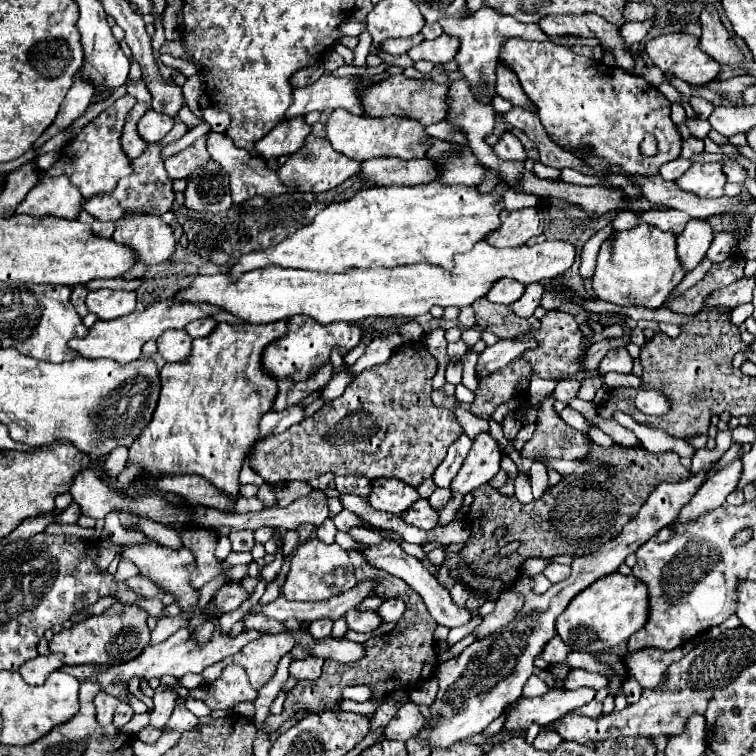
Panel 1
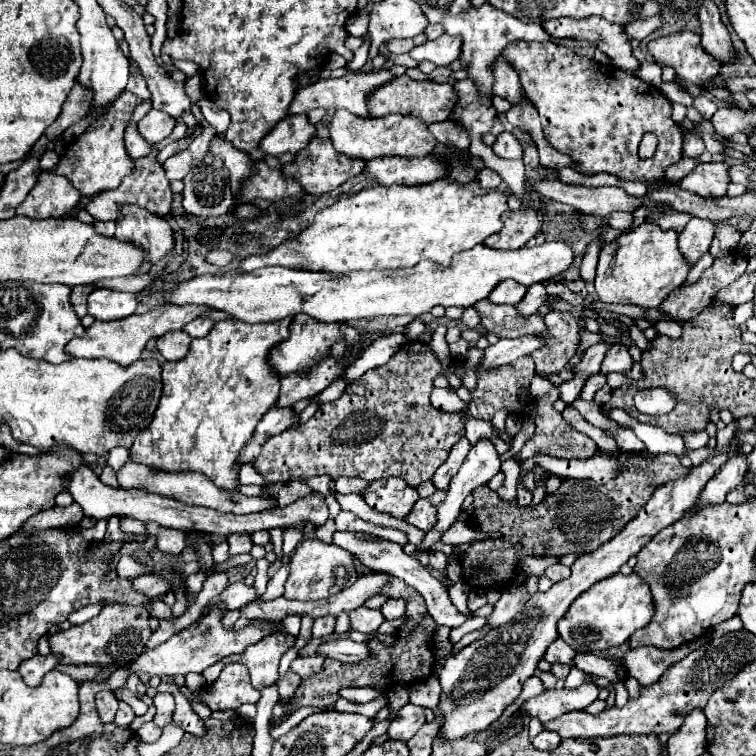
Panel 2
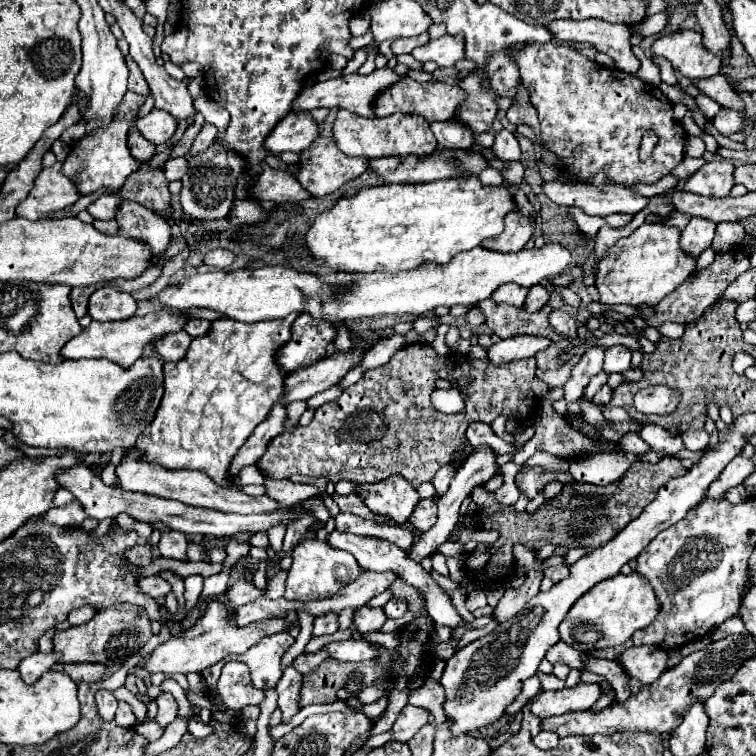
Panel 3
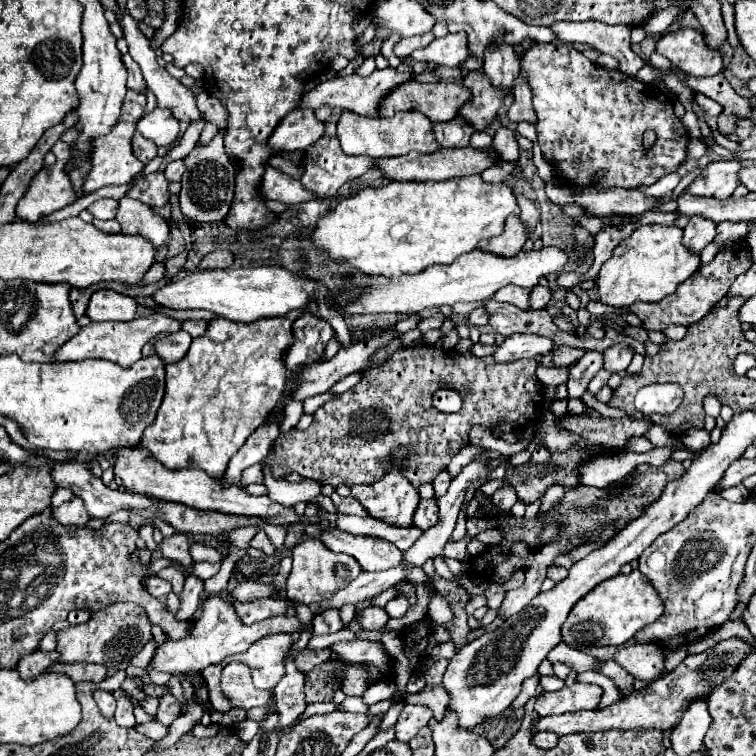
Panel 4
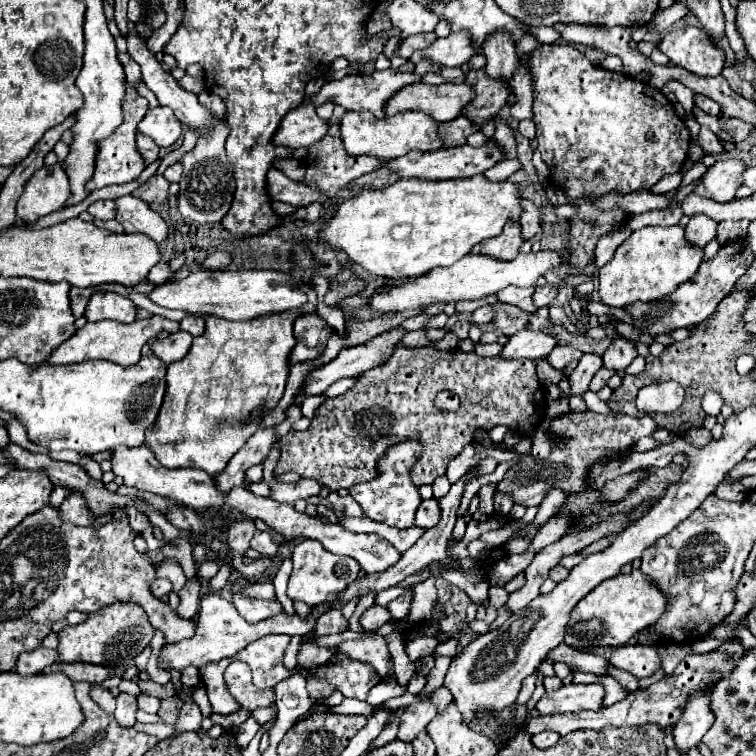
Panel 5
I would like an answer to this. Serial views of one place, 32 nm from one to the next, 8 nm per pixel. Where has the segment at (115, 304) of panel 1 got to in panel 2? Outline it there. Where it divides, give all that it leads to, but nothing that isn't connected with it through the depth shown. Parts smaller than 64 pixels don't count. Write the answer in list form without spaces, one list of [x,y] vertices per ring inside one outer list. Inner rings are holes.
[[[98,288],[88,296],[88,314],[96,320],[122,320],[136,312],[136,296]]]

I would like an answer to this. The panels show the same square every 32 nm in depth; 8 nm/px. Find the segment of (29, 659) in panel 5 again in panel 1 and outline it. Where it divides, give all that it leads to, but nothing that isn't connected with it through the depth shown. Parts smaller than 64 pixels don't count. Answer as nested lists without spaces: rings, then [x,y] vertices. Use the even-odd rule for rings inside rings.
[[[48,654],[48,656],[36,656],[28,662],[24,662],[20,666],[20,674],[22,678],[32,684],[32,686],[38,686],[38,684],[44,684],[46,676],[54,670],[58,670],[62,666],[62,656],[60,654]]]

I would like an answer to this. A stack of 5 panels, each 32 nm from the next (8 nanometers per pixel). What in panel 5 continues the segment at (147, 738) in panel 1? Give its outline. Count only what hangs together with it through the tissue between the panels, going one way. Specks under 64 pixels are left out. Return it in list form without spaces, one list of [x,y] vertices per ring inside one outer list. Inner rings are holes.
[[[137,722],[134,725],[134,729],[139,732],[150,734],[151,736],[154,736],[158,738],[159,741],[161,741],[163,739],[170,737],[174,733],[175,726],[165,723],[150,724]]]

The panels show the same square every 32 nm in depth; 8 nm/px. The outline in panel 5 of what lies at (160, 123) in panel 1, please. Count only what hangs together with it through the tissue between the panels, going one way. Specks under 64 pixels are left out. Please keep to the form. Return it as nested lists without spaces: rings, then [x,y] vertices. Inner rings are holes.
[[[168,106],[148,110],[144,120],[138,124],[138,130],[150,136],[162,148],[172,146],[182,136],[182,124],[176,120],[172,108]]]

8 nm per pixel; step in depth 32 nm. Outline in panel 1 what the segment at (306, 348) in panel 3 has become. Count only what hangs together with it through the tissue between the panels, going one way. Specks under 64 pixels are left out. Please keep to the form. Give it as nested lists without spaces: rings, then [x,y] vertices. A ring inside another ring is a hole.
[[[292,316],[288,320],[288,334],[276,342],[272,342],[262,356],[264,368],[268,374],[272,374],[276,380],[282,378],[294,378],[294,380],[306,380],[310,378],[328,358],[332,348],[340,346],[342,354],[358,346],[362,338],[362,330],[352,324],[336,322],[336,324],[316,324],[316,320],[308,320],[308,316]]]

